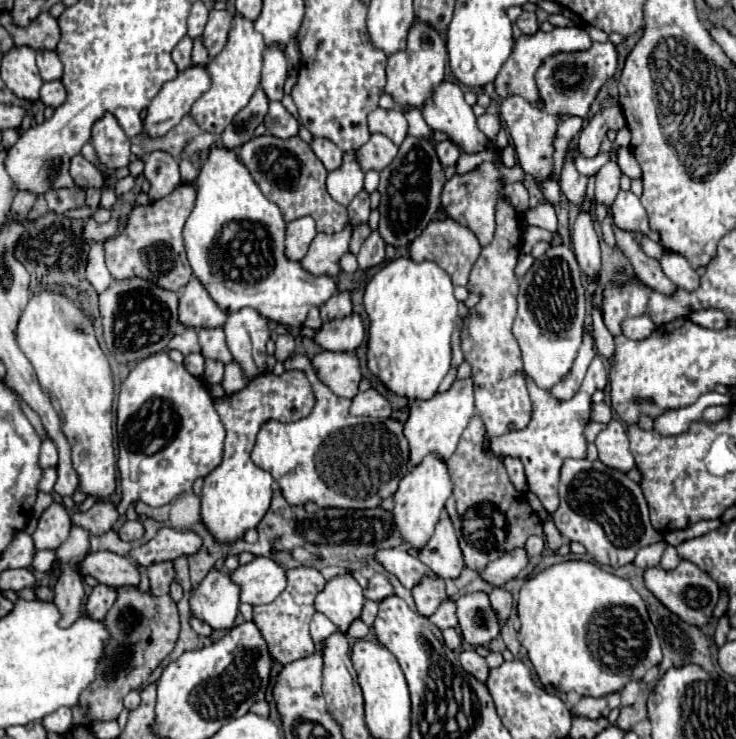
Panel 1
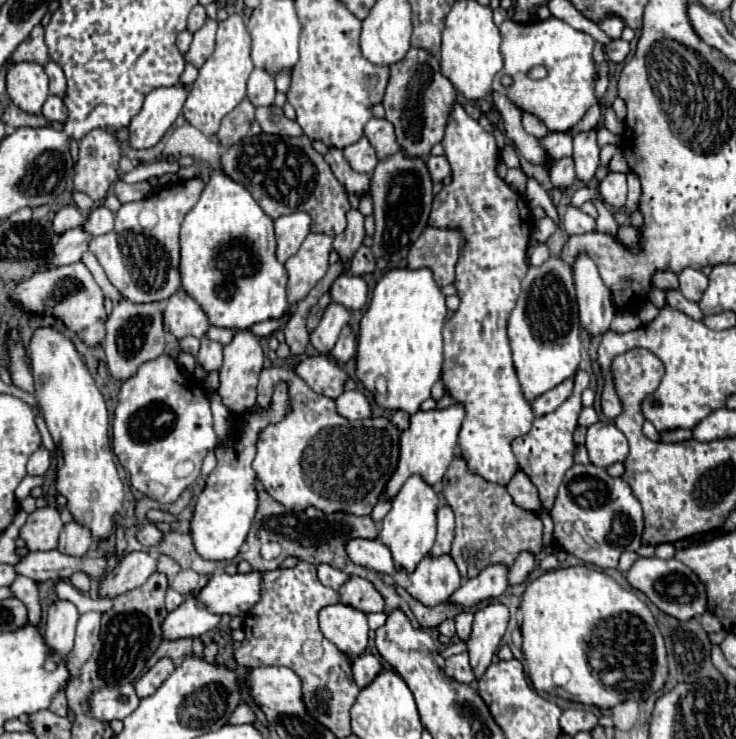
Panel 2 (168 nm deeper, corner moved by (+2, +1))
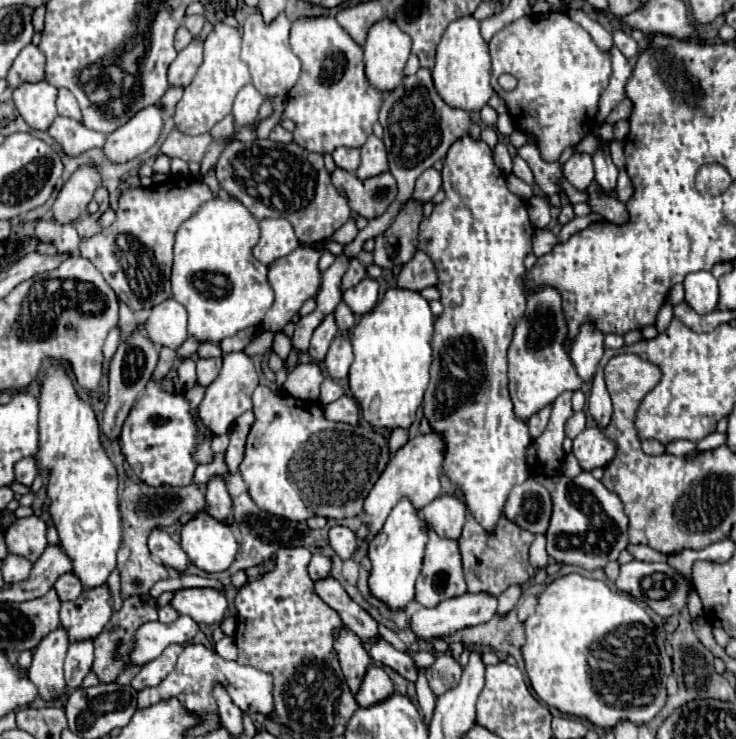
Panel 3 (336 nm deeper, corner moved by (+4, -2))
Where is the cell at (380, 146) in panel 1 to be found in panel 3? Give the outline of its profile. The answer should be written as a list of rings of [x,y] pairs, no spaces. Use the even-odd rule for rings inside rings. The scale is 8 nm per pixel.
[[[336,148],[332,152],[332,158],[338,168],[354,172],[360,166],[360,152],[356,148]]]

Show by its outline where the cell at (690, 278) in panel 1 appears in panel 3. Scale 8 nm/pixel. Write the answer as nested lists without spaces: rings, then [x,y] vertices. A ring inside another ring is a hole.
[[[694,272],[684,280],[686,302],[698,314],[710,314],[718,306],[718,280],[710,272]]]

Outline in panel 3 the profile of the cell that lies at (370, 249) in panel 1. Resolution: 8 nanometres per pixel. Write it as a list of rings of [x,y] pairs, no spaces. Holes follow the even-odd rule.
[[[352,260],[344,278],[342,278],[342,292],[346,292],[348,288],[354,288],[364,276],[366,276],[366,268],[358,260]]]

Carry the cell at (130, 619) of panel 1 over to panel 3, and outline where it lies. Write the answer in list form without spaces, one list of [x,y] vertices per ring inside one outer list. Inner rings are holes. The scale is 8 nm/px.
[[[132,596],[132,598],[126,598],[122,602],[122,608],[116,610],[112,614],[112,618],[108,620],[108,624],[104,626],[102,634],[94,640],[94,666],[92,670],[98,674],[98,678],[102,682],[114,682],[118,678],[118,674],[122,674],[126,662],[130,662],[130,650],[132,650],[132,634],[144,624],[144,622],[150,622],[150,620],[156,620],[158,618],[158,606],[156,606],[156,600],[152,596]]]

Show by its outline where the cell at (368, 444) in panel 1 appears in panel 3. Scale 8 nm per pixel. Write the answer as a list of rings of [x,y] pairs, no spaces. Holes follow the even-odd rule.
[[[258,386],[252,394],[254,424],[248,434],[246,454],[240,464],[240,474],[248,484],[248,494],[260,510],[282,516],[294,522],[306,522],[312,516],[348,518],[364,512],[362,504],[378,476],[384,472],[390,452],[382,434],[372,428],[330,422],[324,418],[318,402],[300,402],[288,394],[276,394],[268,386]]]

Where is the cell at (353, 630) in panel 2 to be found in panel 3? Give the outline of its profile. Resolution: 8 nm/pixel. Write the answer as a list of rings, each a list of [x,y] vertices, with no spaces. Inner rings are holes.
[[[340,628],[336,630],[336,652],[348,688],[352,690],[352,694],[358,694],[364,674],[370,666],[370,656],[364,650],[362,640],[356,638],[356,634],[352,634],[348,628]]]

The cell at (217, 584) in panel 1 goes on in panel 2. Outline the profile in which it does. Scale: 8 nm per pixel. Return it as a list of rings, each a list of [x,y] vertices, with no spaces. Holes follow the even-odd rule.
[[[188,597],[178,609],[170,611],[162,623],[164,639],[178,637],[200,637],[220,623],[220,615],[210,613],[198,597]]]

